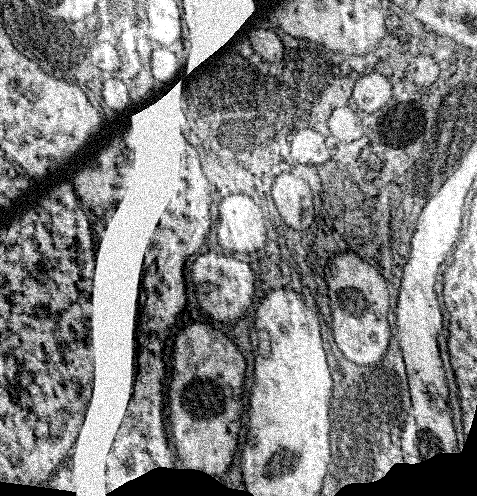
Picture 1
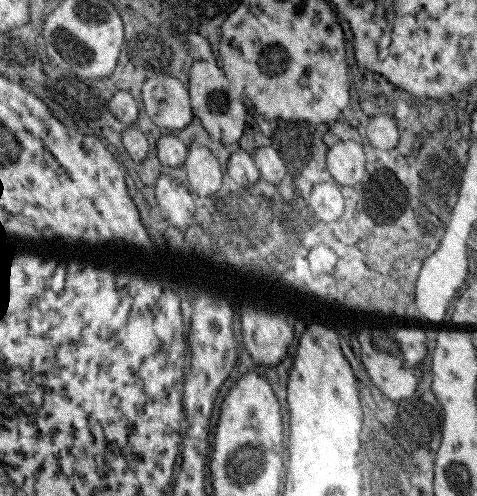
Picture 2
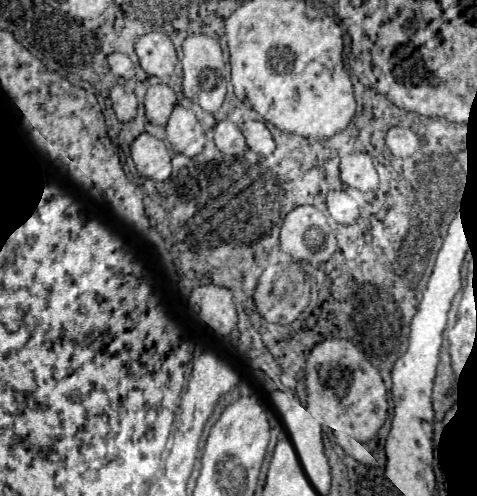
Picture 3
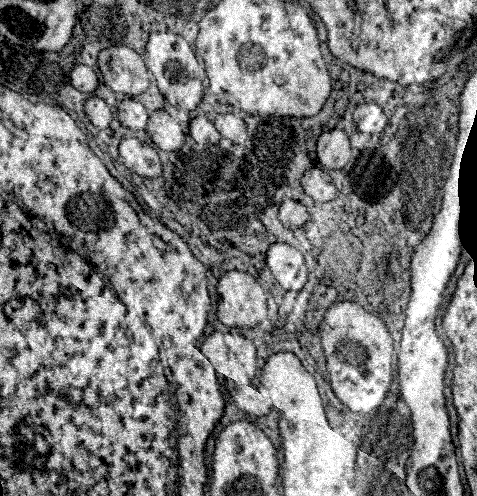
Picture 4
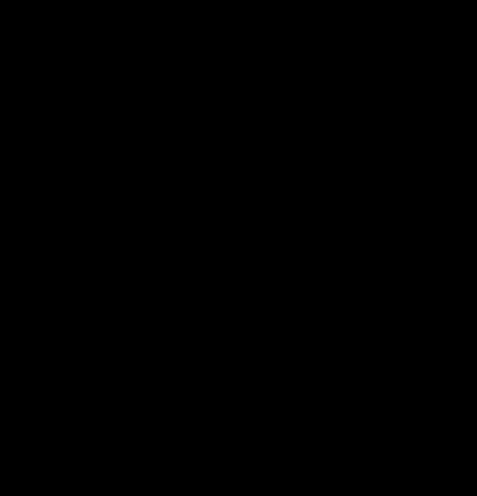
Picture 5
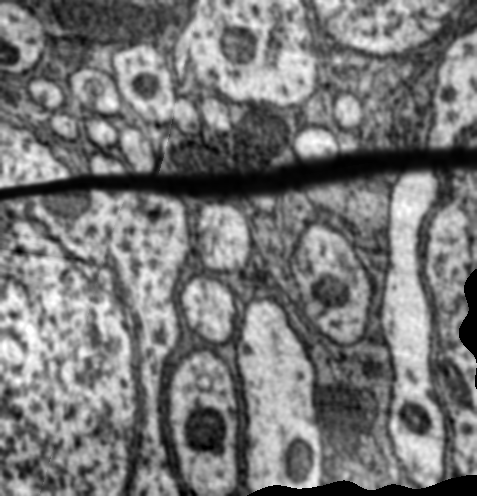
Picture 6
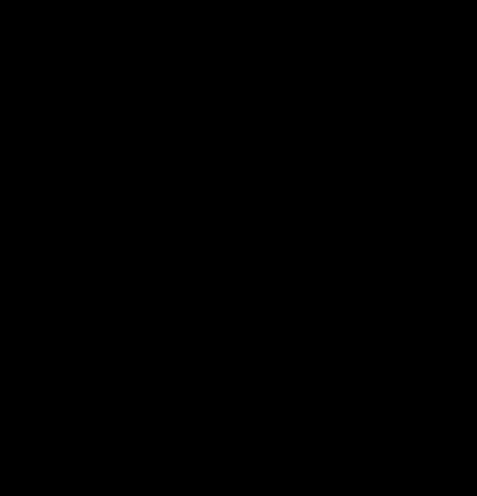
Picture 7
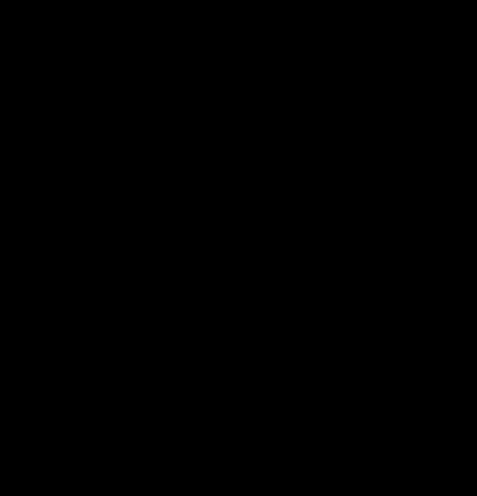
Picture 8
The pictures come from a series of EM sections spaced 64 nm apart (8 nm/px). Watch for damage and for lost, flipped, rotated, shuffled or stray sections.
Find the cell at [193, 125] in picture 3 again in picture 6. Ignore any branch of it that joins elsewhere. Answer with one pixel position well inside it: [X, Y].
[136, 148]

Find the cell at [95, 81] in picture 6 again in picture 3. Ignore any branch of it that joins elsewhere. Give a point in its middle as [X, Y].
[156, 53]

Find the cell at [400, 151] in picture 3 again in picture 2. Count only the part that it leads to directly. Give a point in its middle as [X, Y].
[384, 133]

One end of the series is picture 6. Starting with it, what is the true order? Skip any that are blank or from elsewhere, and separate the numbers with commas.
6, 2, 4, 1, 3

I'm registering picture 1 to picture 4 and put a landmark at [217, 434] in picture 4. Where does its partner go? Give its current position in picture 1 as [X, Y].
[175, 329]

